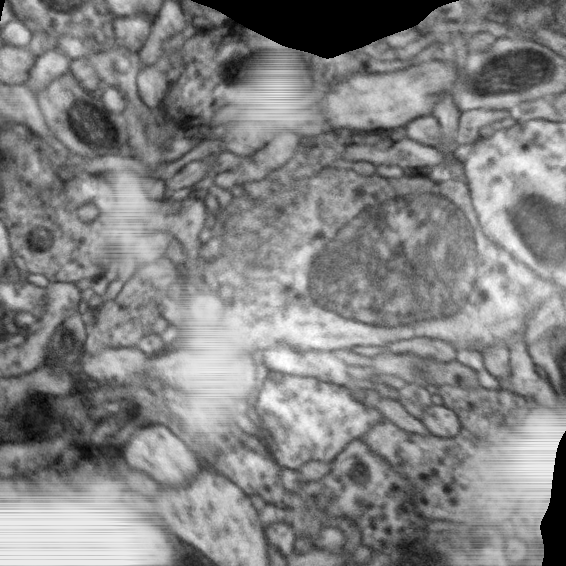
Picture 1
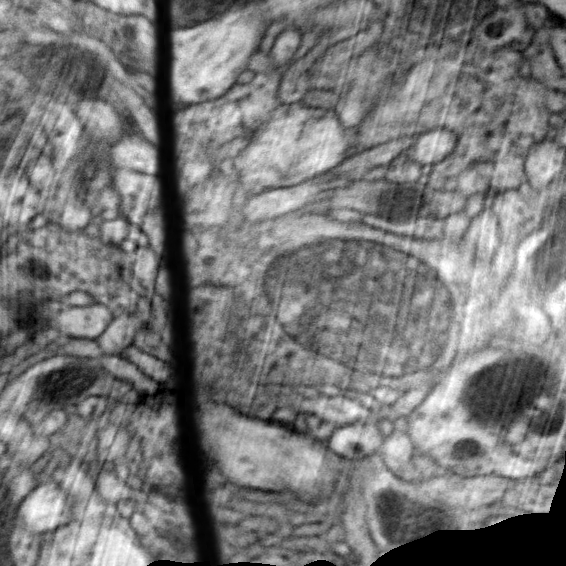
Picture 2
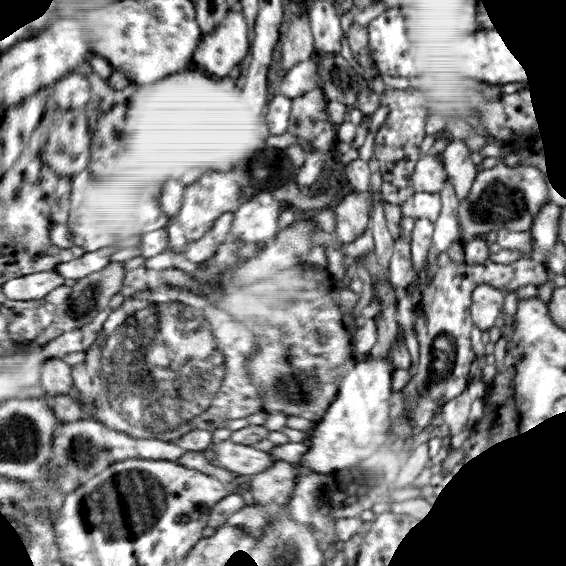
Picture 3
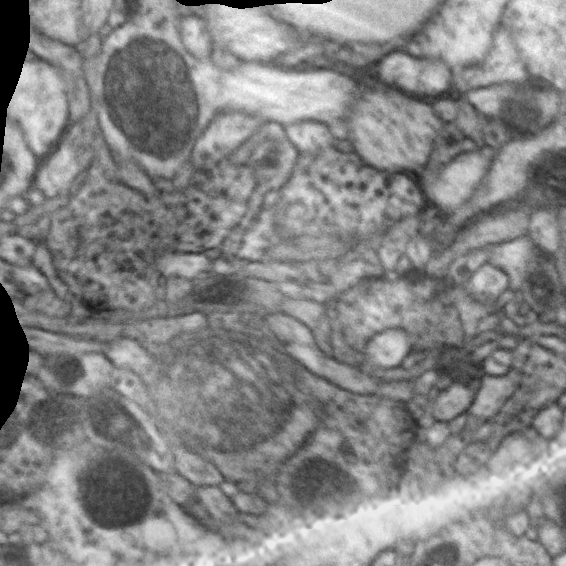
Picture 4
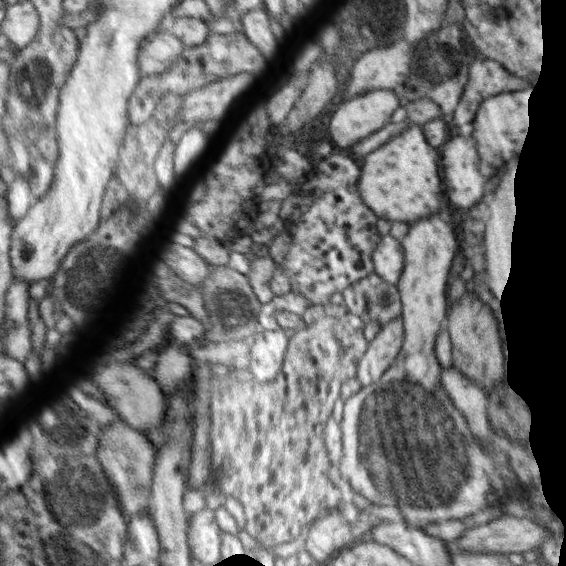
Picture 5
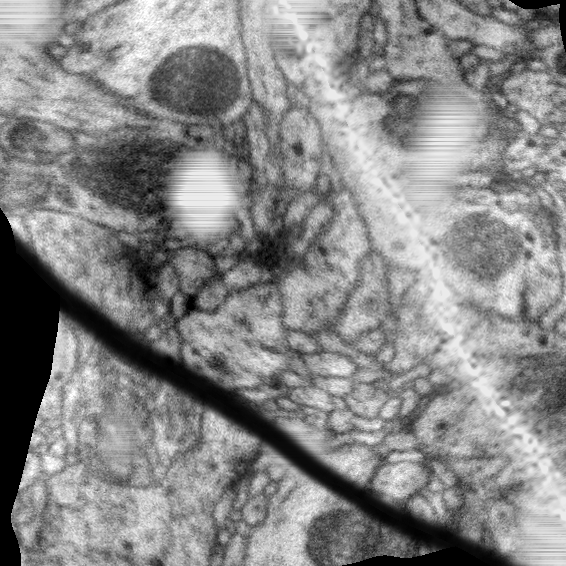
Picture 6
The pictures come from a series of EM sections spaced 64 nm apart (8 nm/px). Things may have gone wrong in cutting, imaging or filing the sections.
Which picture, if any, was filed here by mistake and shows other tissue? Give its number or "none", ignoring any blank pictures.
6

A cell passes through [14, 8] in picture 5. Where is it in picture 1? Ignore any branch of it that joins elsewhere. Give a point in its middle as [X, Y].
[153, 89]

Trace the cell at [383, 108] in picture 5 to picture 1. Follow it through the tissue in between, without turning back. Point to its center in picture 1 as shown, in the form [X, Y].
[164, 457]

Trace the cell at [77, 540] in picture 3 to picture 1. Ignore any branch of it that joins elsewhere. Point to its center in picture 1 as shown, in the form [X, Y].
[544, 186]

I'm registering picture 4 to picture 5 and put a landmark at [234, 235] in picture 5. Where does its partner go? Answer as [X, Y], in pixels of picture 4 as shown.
[337, 300]

